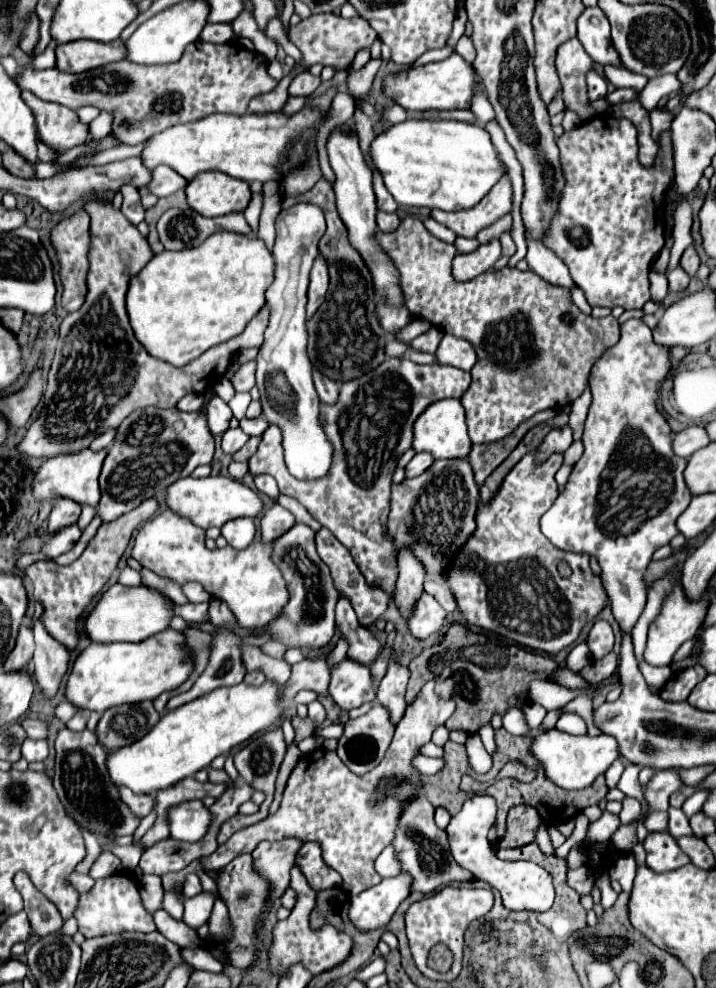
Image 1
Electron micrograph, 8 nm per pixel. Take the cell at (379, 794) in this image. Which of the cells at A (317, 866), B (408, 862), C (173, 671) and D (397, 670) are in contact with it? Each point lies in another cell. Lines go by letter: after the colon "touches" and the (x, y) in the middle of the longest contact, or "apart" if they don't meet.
A: touches (324, 861)
B: touches (402, 816)
C: apart
D: touches (402, 717)

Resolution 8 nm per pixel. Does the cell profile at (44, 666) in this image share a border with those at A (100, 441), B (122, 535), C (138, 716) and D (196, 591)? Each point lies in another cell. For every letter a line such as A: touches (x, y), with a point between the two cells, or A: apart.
A: apart
B: touches (53, 637)
C: apart
D: apart

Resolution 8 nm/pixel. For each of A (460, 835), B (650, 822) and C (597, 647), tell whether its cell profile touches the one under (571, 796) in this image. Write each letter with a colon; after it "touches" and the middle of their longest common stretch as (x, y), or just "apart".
A: touches (495, 803)
B: apart
C: apart

